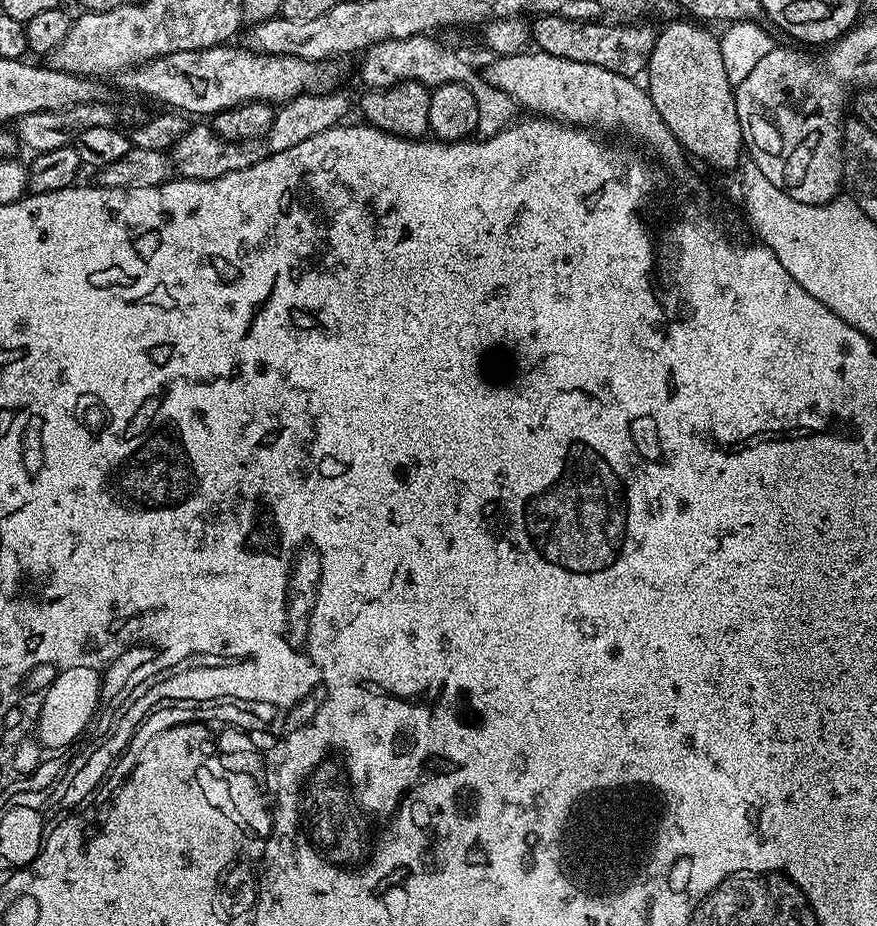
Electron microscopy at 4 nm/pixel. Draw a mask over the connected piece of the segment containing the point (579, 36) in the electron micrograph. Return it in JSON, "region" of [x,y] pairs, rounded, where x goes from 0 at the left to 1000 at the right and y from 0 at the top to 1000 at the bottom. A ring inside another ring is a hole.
{"region":[[[620,15],[604,30],[604,39],[610,51],[623,58],[632,58],[632,63],[650,63],[650,67],[673,67],[673,71],[686,71],[700,80],[730,84],[738,79],[741,58],[746,58],[746,45],[749,31],[738,30],[734,24],[667,24],[648,22],[644,17]]]}

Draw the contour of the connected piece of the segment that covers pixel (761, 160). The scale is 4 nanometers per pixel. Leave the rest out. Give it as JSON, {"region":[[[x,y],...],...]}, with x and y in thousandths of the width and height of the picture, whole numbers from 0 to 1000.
{"region":[[[881,50],[871,63],[865,64],[860,76],[844,91],[838,92],[837,98],[839,100],[842,132],[846,136],[846,145],[848,146],[848,159],[852,167],[864,179],[864,184],[869,184],[869,188],[873,188],[873,192],[878,192],[878,197],[883,197],[883,201],[887,201],[887,205],[901,210],[901,214],[905,214],[910,218],[943,220],[944,217],[954,215],[960,207],[960,191],[962,189],[960,172],[960,131],[964,129],[961,93],[946,79],[938,78],[930,69],[925,69],[914,57],[906,56],[903,52]]]}

